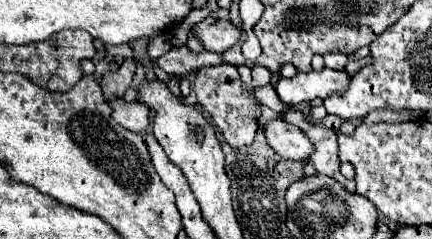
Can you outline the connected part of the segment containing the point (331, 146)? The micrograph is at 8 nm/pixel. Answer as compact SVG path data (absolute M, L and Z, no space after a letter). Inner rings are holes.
M281 112L281 118L299 126L311 140L311 144L315 146L315 152L309 156L309 162L317 168L317 172L327 174L335 180L339 180L341 184L345 184L345 188L349 188L349 192L355 192L355 182L347 180L339 174L339 158L337 158L337 132L323 126L323 124L309 124L303 112Z

